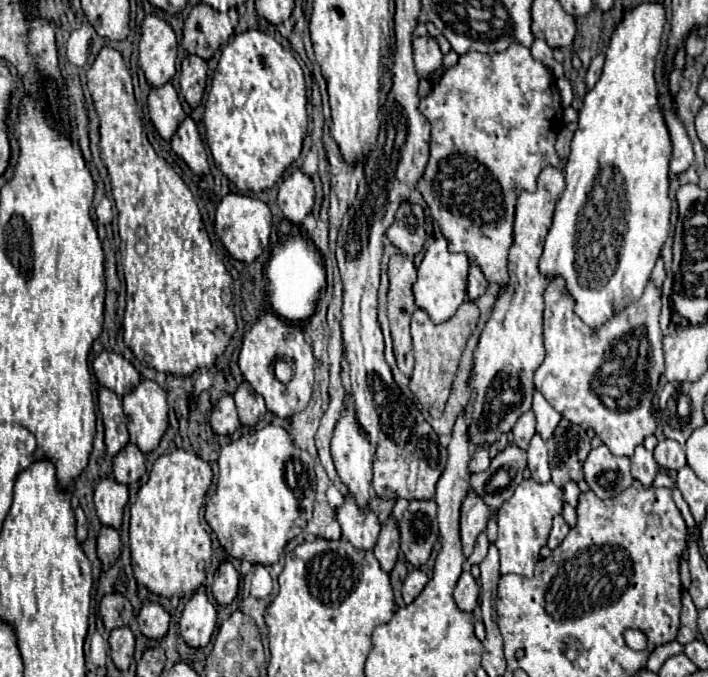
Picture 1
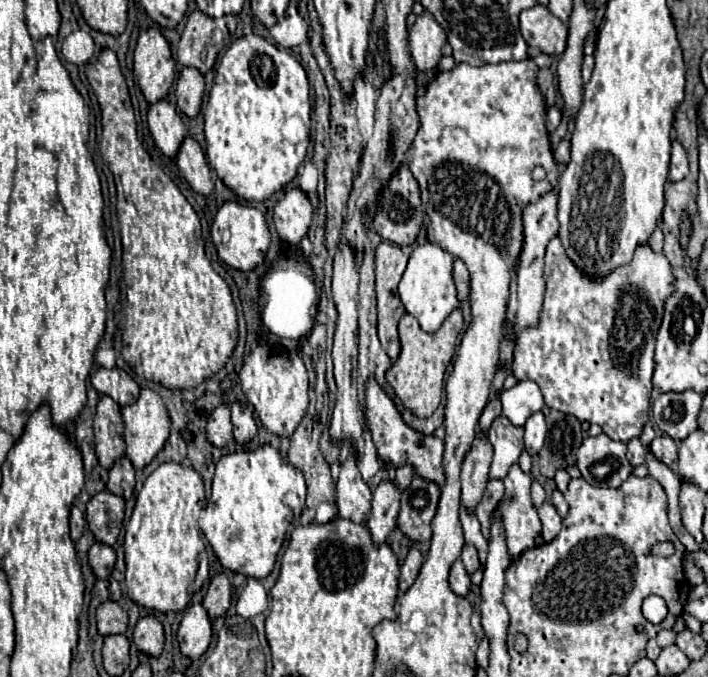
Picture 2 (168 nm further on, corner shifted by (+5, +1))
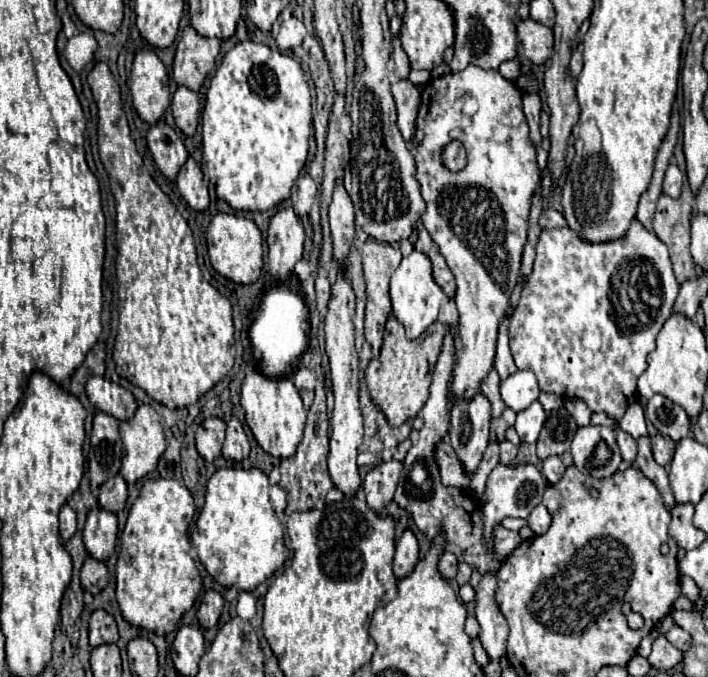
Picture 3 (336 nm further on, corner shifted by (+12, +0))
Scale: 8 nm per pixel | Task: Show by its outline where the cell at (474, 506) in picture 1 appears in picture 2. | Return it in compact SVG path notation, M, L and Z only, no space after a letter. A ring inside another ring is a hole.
M477 429L477 435L463 459L461 465L461 503L475 511L475 505L483 497L483 489L489 481L489 465L491 465L493 449L483 431Z

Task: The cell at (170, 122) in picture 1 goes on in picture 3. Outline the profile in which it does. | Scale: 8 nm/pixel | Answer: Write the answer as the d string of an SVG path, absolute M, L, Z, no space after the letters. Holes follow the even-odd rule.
M158 120L154 126L150 126L146 140L148 140L148 148L154 156L154 162L158 164L162 174L166 178L174 180L180 166L188 158L188 152L184 148L182 138L164 120Z

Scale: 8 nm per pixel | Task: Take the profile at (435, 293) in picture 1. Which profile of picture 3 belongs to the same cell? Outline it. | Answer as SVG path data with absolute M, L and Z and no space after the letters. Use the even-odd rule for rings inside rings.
M414 250L410 256L402 258L400 266L392 272L390 278L390 298L392 298L392 312L404 324L406 336L410 340L420 338L420 334L438 318L440 306L448 302L448 296L436 284L432 276L432 262L424 252Z

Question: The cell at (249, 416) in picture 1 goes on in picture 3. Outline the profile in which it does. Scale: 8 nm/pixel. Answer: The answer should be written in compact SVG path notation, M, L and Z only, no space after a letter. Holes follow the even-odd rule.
M232 416L228 420L226 440L224 440L224 446L222 446L222 456L226 460L240 462L240 460L248 458L248 452L250 452L250 442L248 442L248 436L244 432L244 426L236 416Z

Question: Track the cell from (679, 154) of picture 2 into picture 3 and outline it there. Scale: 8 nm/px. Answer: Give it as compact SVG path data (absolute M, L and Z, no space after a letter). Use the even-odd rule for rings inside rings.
M670 162L666 176L664 176L664 194L678 198L680 196L680 188L682 188L682 172L676 166L676 162Z

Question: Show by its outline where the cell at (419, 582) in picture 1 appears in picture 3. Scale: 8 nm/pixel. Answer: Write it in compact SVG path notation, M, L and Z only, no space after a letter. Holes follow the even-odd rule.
M406 530L396 546L396 556L394 556L394 576L400 580L404 576L408 576L416 562L420 558L420 550L418 550L418 542L416 542L416 536Z

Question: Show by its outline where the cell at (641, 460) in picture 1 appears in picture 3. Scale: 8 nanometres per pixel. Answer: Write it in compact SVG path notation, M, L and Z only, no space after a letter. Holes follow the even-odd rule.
M616 428L616 438L618 438L618 446L620 446L620 452L622 452L622 458L626 462L634 462L634 458L636 458L636 440L628 432L624 432L620 428Z

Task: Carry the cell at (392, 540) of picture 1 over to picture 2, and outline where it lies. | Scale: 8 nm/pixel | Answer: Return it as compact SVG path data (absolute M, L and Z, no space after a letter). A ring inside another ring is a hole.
M391 479L381 481L377 489L373 491L371 513L367 515L367 525L371 529L371 537L375 545L385 543L387 535L397 525L399 499L401 499L401 489Z

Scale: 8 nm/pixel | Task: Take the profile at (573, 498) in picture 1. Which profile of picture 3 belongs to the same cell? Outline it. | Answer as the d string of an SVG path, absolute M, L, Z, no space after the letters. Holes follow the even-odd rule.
M556 456L556 458L546 458L546 460L544 460L542 474L546 476L546 480L548 480L550 484L556 484L556 482L564 476L564 472L566 472L566 468L564 468L560 456Z

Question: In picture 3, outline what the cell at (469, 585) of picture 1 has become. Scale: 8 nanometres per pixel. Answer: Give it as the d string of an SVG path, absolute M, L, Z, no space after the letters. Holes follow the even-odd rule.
M444 552L442 558L440 558L440 564L438 564L438 570L440 574L446 578L446 580L454 580L456 578L456 566L458 566L458 560L452 552Z

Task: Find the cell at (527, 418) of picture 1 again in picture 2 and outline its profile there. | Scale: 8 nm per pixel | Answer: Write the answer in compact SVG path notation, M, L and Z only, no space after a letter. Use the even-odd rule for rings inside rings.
M517 381L511 389L503 391L501 403L503 415L513 425L525 425L527 417L543 407L543 395L535 381Z

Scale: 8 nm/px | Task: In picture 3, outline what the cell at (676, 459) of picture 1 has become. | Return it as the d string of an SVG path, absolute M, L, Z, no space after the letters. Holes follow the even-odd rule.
M656 434L656 436L652 436L650 438L650 442L652 442L652 452L654 452L654 460L660 464L660 466L666 466L670 460L672 460L672 444L664 438L664 436L660 436L660 434Z

